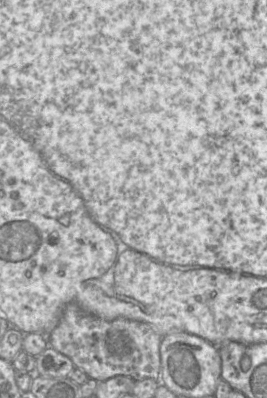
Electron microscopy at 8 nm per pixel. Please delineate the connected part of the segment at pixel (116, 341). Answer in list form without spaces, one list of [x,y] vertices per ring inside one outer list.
[[[70,302],[65,305],[57,326],[46,336],[48,346],[70,358],[76,368],[98,382],[117,375],[129,376],[135,381],[145,378],[160,380],[163,335],[146,322],[126,318],[105,320]]]

